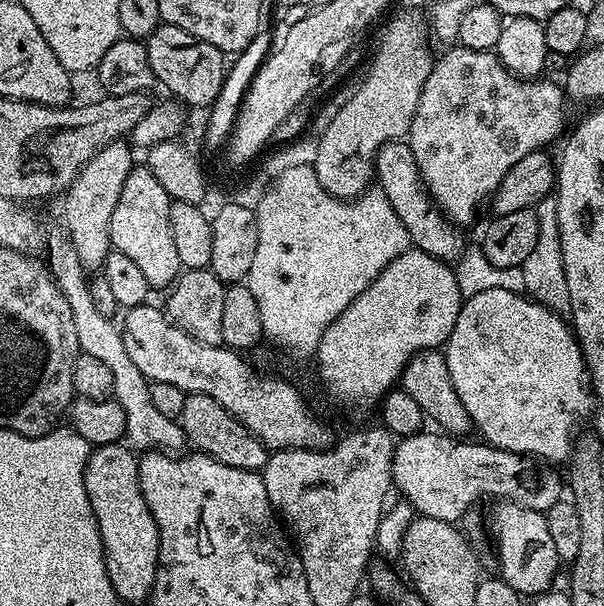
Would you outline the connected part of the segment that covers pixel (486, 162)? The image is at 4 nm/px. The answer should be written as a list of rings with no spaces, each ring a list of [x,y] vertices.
[[[452,47],[449,53],[444,54],[433,64],[430,75],[426,79],[426,83],[420,92],[418,99],[418,107],[414,111],[414,119],[408,128],[408,136],[406,142],[413,151],[414,159],[417,161],[417,169],[420,172],[421,179],[429,196],[435,202],[436,208],[446,216],[454,226],[465,227],[476,217],[476,212],[480,209],[480,204],[487,202],[492,194],[496,192],[496,188],[502,183],[502,179],[506,179],[506,171],[510,171],[510,167],[514,167],[514,163],[518,163],[518,159],[522,159],[522,155],[530,155],[534,151],[548,147],[548,144],[559,135],[563,134],[564,120],[567,119],[568,113],[564,110],[564,101],[566,102],[566,93],[559,84],[556,85],[552,81],[544,81],[545,79],[525,79],[516,77],[512,72],[500,62],[500,58],[495,52],[487,49],[466,49],[463,47]]]

